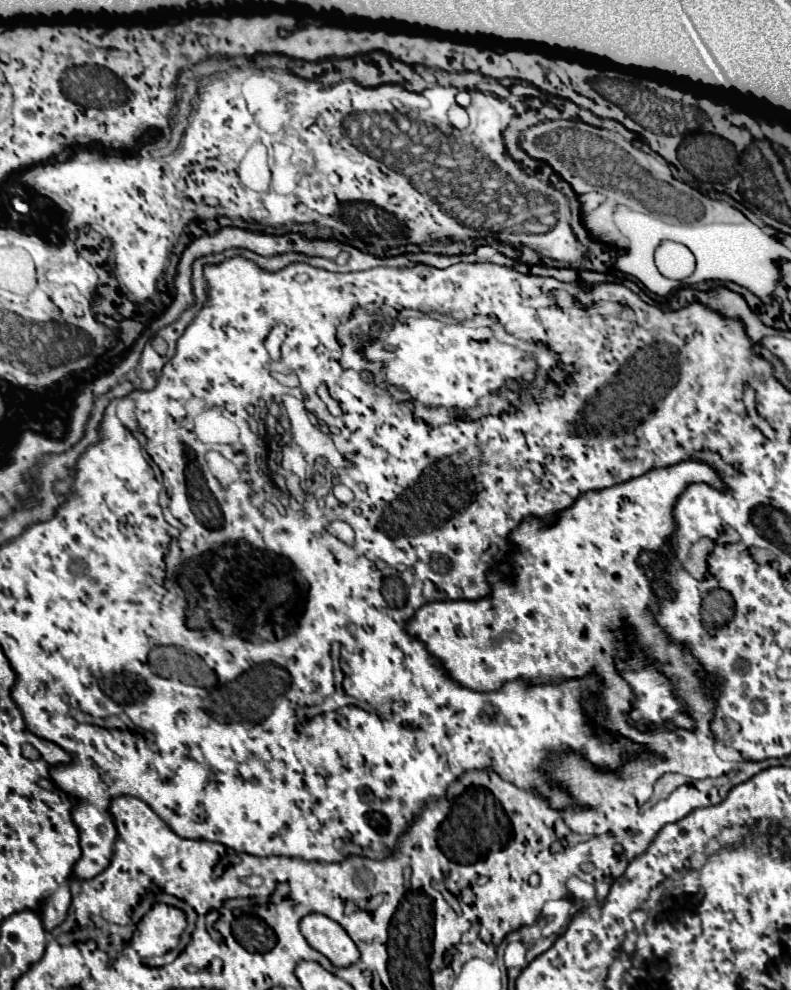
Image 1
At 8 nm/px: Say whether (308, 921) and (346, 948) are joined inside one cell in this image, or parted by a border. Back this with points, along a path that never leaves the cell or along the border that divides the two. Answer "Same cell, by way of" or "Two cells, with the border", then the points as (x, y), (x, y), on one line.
Same cell, by way of (329, 925), (348, 945)

